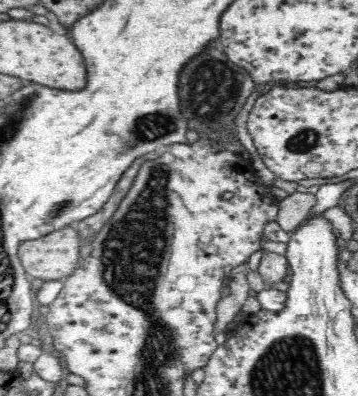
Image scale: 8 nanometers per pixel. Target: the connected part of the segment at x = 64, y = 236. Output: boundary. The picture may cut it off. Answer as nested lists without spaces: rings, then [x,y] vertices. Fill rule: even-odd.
[[[71,225],[20,245],[20,259],[31,278],[62,280],[80,266],[80,234]]]

